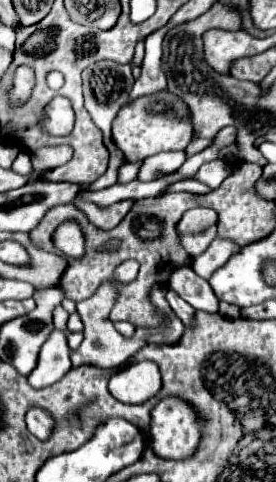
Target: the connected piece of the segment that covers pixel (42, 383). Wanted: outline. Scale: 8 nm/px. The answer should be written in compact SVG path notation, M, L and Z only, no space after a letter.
M53 329L49 339L43 343L37 367L27 375L27 381L31 387L43 389L57 383L69 369L71 369L71 359L69 359L67 333Z

